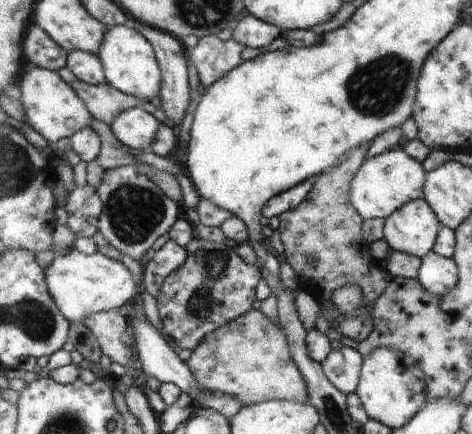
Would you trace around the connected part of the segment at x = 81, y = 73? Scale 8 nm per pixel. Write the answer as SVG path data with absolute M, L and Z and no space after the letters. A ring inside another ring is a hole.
M69 51L68 66L66 67L76 78L90 85L103 85L108 82L98 54L90 54L86 51Z

